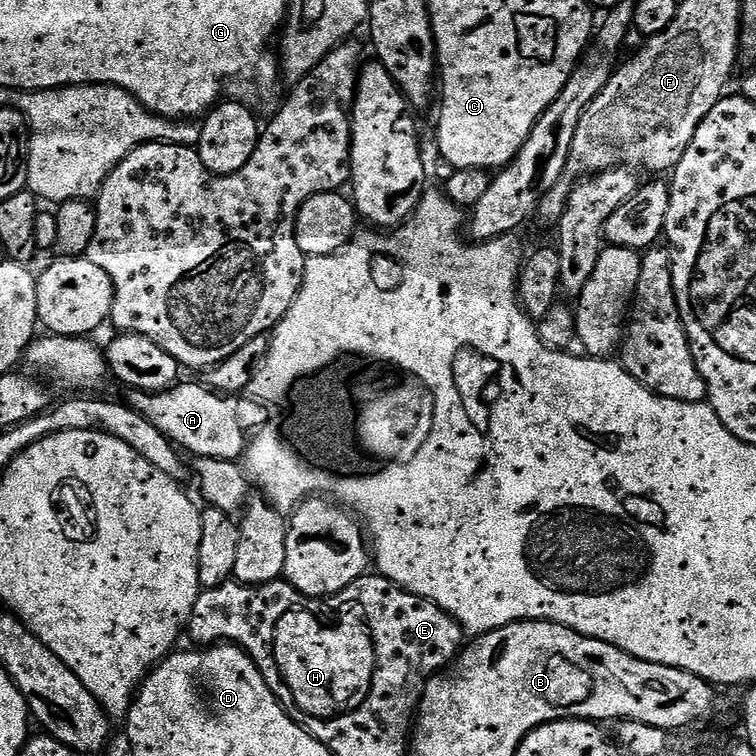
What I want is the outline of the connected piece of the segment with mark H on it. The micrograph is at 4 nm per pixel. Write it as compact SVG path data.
M306 608L296 609L278 622L275 654L280 675L293 691L299 708L306 714L331 719L352 712L372 692L376 647L371 633L361 623L324 626Z

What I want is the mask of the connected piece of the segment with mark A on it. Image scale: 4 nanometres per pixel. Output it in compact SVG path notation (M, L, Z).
M177 383L175 388L167 388L165 392L133 391L130 403L147 420L154 422L154 426L162 430L177 449L192 452L193 457L239 461L246 451L246 435L233 401L203 383L184 383Z

